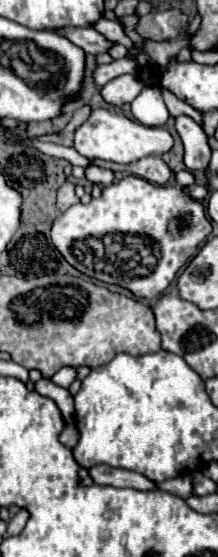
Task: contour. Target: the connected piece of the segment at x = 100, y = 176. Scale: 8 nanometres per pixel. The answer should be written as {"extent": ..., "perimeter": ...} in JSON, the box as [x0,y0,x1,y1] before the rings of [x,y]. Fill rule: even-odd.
{"extent":[85,166,115,184],"perimeter":[[[89,166],[87,172],[85,172],[87,180],[93,182],[93,184],[111,184],[115,180],[115,172],[113,170],[105,170],[105,168],[99,168],[99,166]]]}

